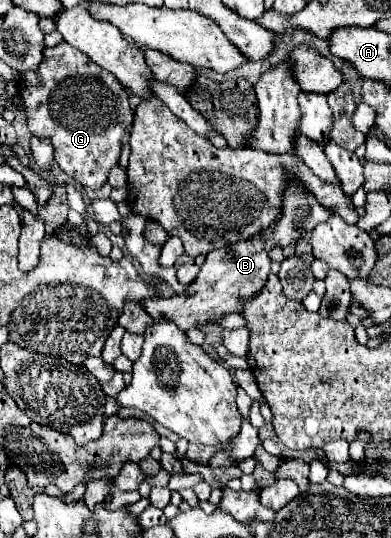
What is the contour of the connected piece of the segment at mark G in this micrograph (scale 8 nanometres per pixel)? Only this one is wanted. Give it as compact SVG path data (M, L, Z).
M61 43L43 49L39 69L21 73L19 95L25 105L29 131L53 145L59 169L85 189L99 189L107 181L109 169L119 161L121 135L133 123L123 85L85 53Z

